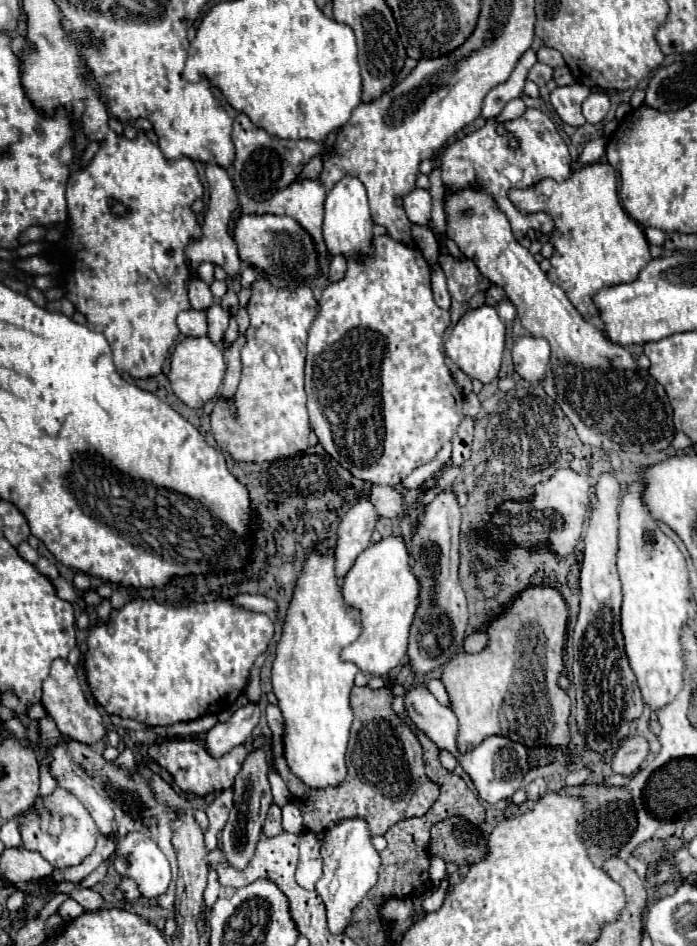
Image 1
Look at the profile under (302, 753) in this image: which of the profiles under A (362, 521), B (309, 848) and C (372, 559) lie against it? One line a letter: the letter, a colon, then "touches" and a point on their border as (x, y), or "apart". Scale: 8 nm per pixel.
A: touches (335, 564)
B: apart
C: touches (361, 627)

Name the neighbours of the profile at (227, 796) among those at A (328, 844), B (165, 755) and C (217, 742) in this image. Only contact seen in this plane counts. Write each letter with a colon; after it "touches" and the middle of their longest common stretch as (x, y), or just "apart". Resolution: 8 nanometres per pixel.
A: apart
B: touches (222, 790)
C: apart

